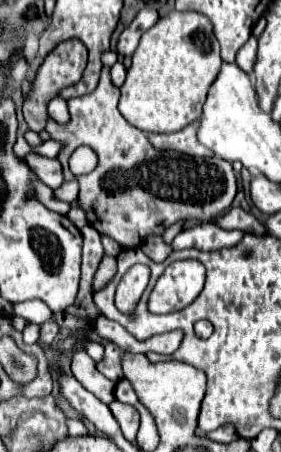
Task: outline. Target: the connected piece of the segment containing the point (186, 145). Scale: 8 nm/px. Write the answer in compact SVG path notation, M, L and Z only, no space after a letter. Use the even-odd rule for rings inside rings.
M195 120L193 124L185 126L179 132L173 134L147 134L151 144L159 150L177 150L189 156L199 156L199 158L209 158L213 156L213 152L209 148L205 148L199 140L197 140L197 130L199 130L199 120Z

